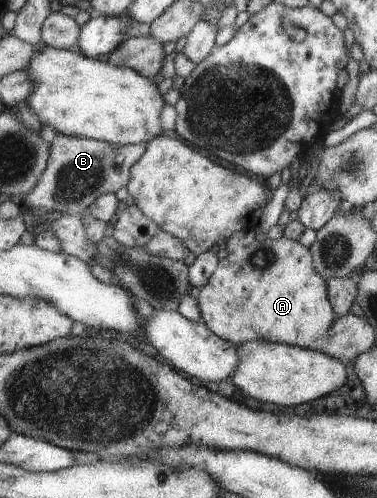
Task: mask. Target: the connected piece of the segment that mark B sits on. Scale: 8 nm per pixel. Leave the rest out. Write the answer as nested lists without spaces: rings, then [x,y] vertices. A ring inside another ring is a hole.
[[[56,134],[51,141],[49,160],[37,186],[22,199],[22,211],[29,223],[58,211],[64,216],[80,216],[98,196],[114,194],[129,182],[132,164],[143,154],[147,143],[113,144],[78,136]]]

